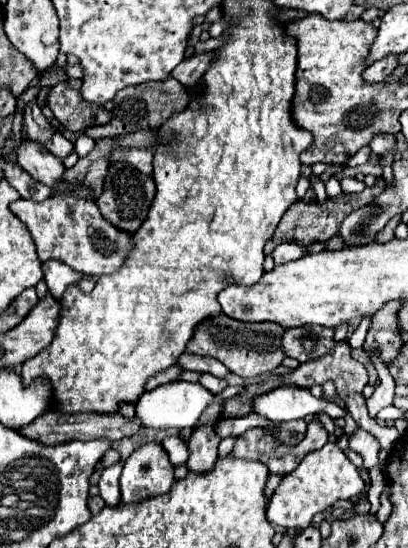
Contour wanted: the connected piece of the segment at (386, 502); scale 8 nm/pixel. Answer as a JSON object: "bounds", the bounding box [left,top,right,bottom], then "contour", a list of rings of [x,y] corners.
{"bounds":[377,482,392,524],"contour":[[[388,482],[380,496],[380,508],[377,511],[377,519],[384,524],[392,512],[392,504],[389,499],[390,483]]]}

